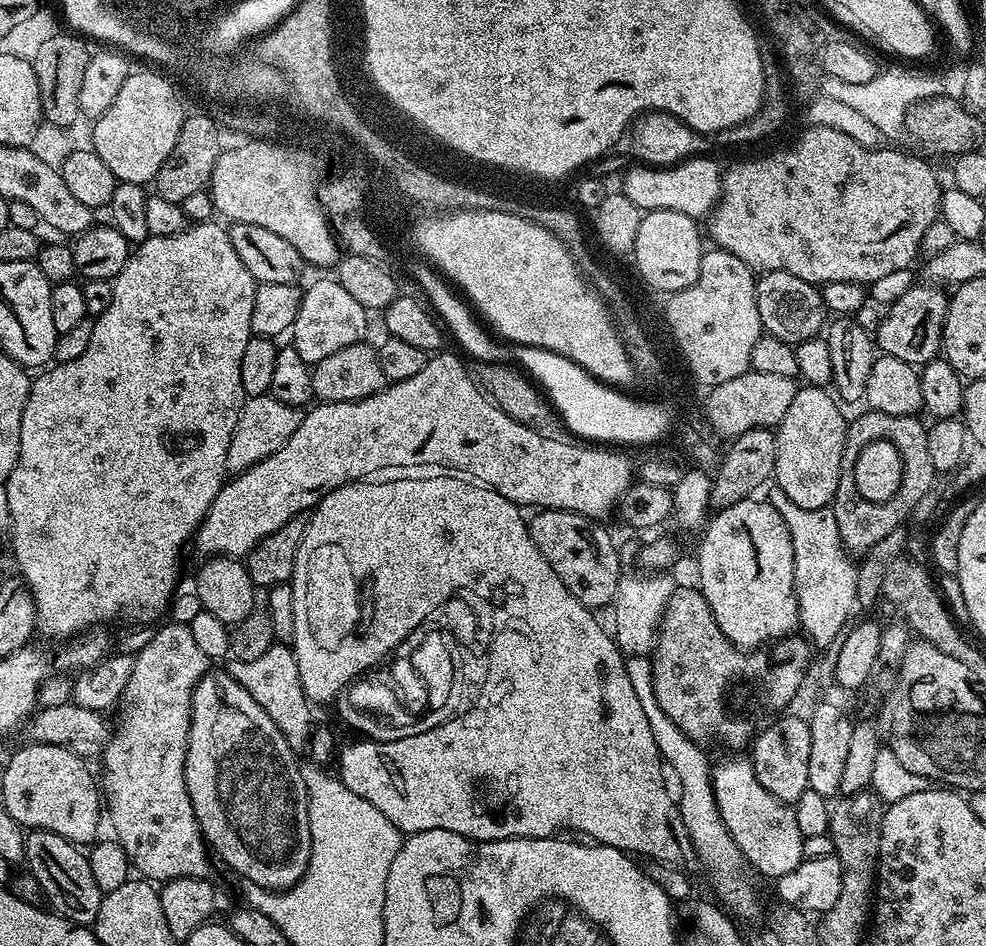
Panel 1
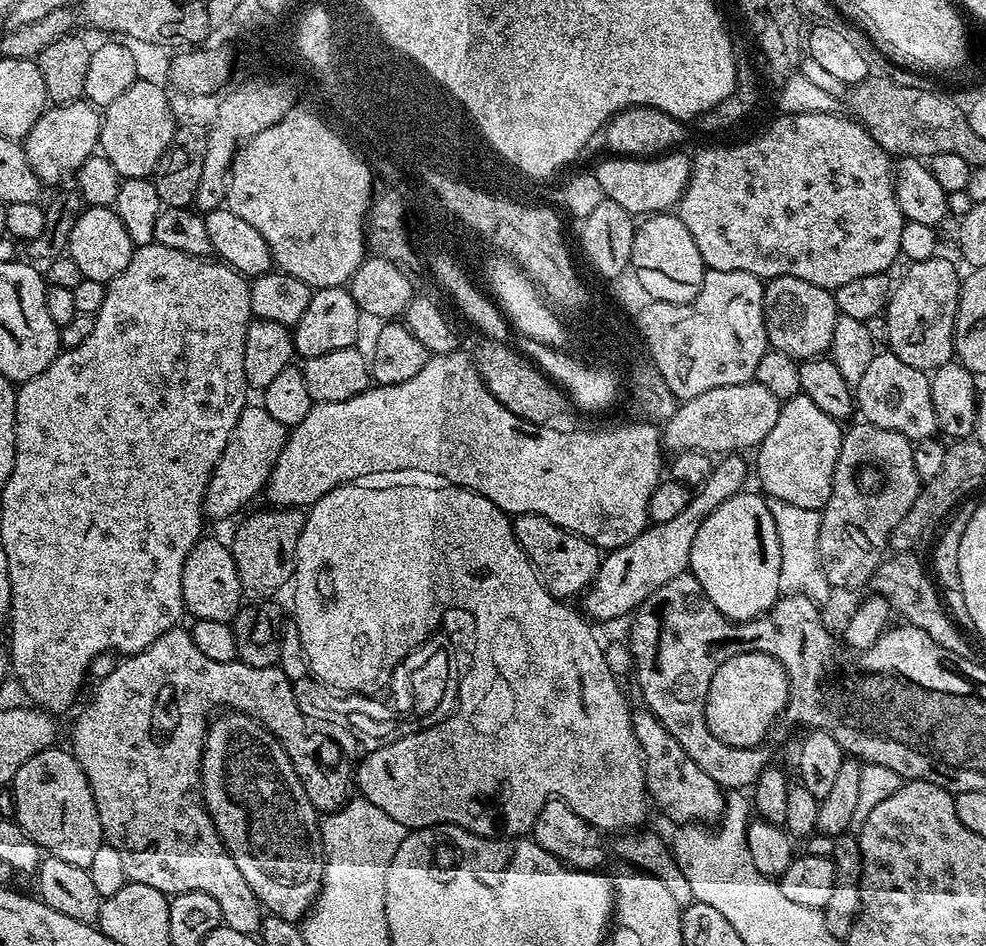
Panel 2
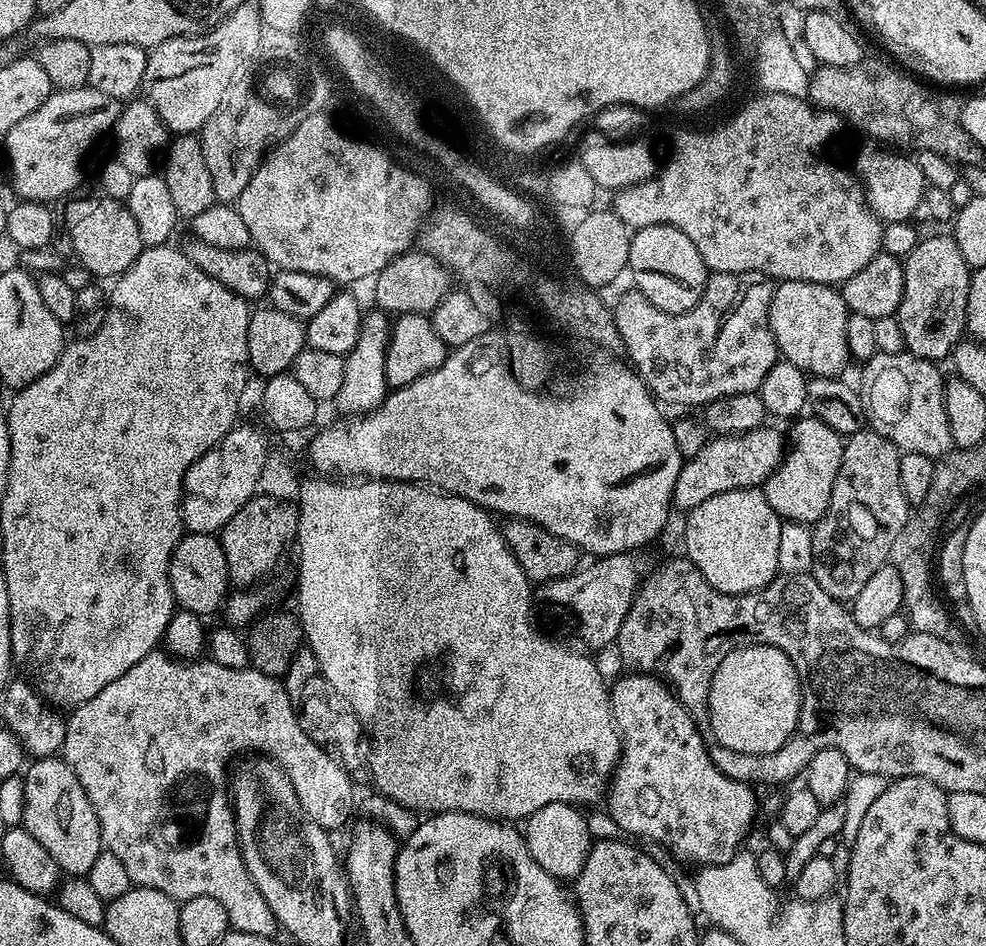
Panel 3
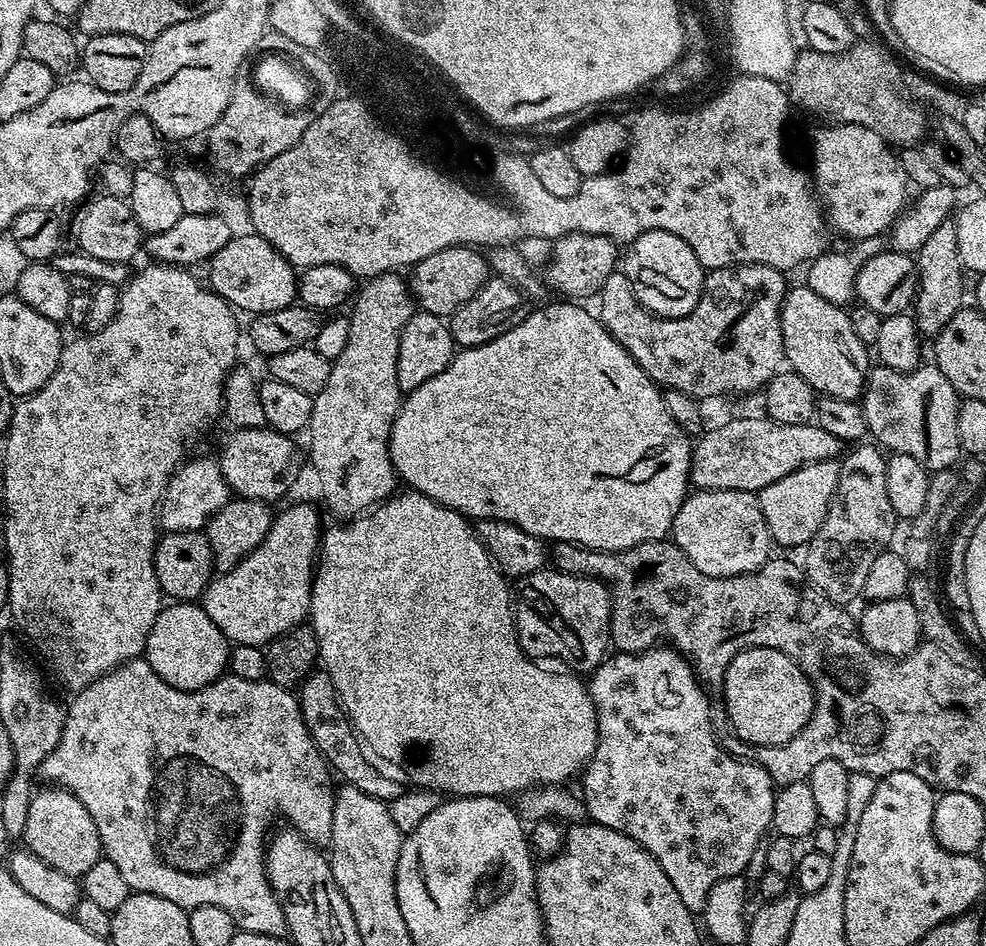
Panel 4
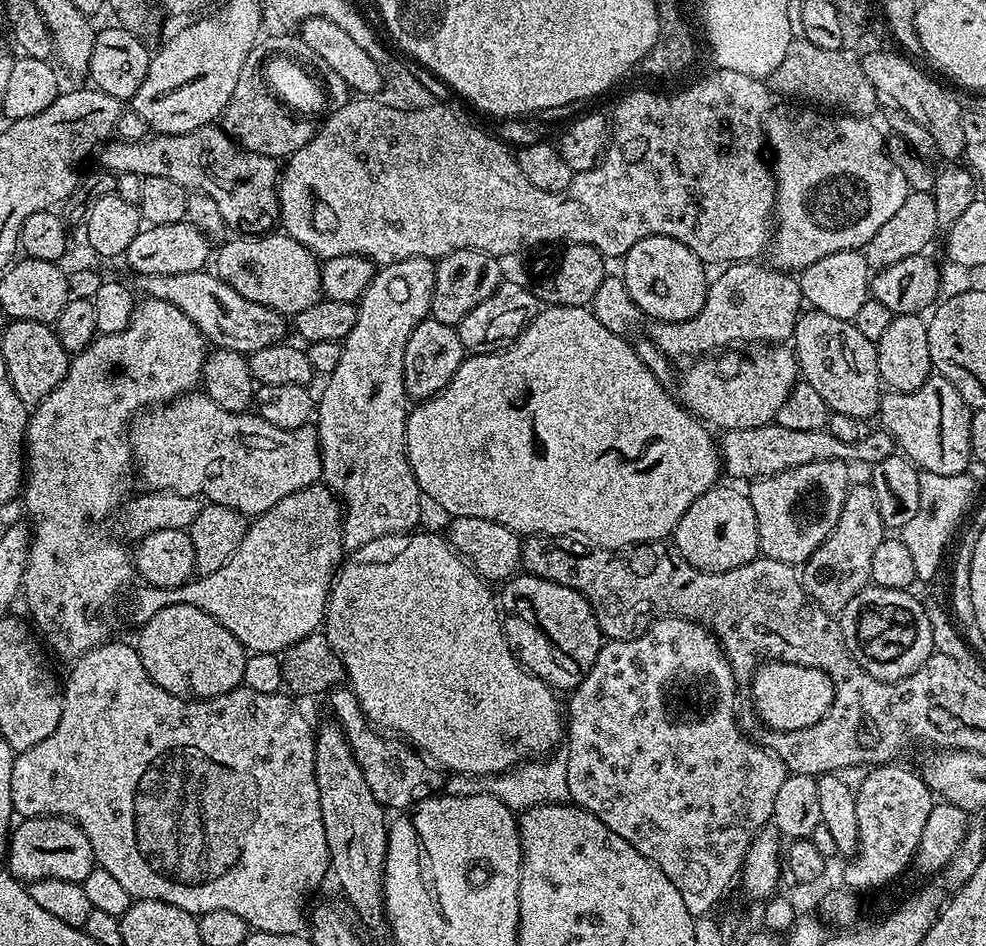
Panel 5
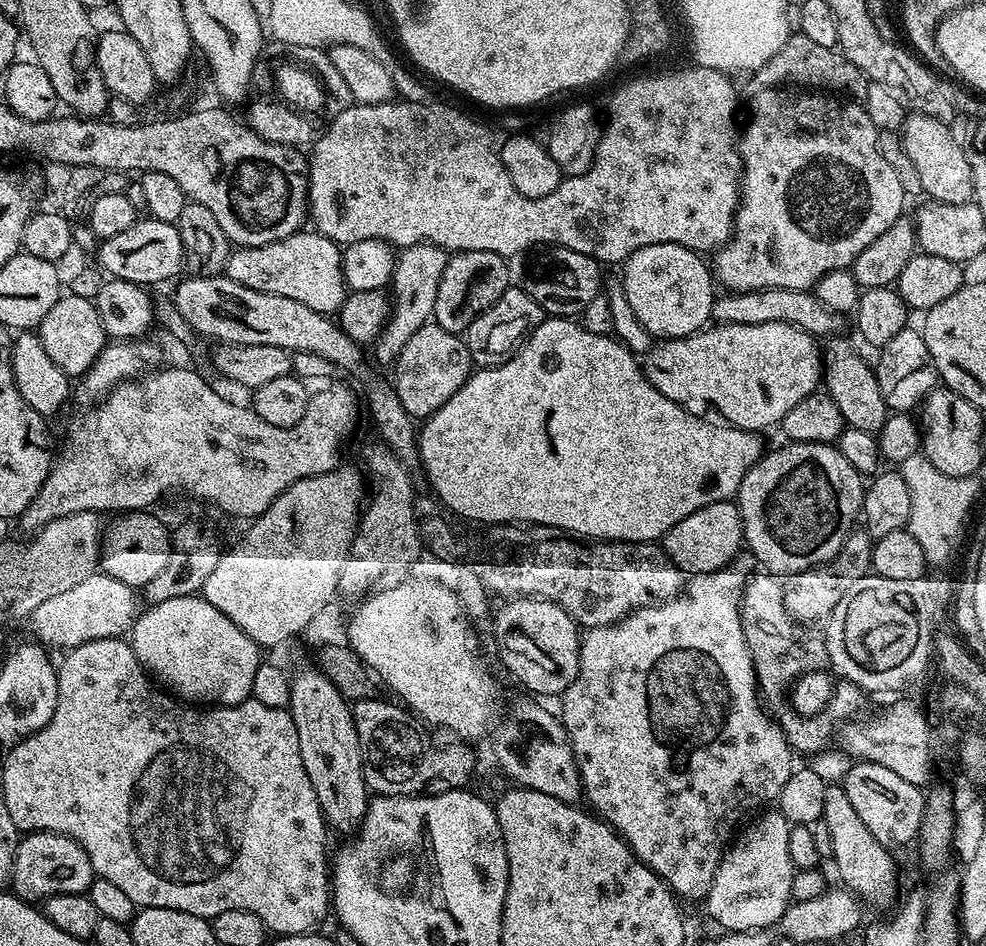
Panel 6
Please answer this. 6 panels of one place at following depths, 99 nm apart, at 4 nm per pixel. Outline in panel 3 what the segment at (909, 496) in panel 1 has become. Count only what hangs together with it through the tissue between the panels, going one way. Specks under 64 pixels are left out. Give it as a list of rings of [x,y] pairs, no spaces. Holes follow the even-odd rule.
[[[865,430],[856,432],[844,440],[844,453],[838,470],[838,478],[834,482],[834,490],[830,494],[830,506],[826,514],[817,520],[812,528],[812,567],[810,574],[830,594],[830,598],[841,602],[850,602],[858,598],[862,586],[882,565],[889,563],[892,547],[903,537],[904,527],[910,515],[910,505],[906,494],[902,494],[902,478],[898,476],[901,451],[890,442],[890,438],[882,438],[882,434]]]

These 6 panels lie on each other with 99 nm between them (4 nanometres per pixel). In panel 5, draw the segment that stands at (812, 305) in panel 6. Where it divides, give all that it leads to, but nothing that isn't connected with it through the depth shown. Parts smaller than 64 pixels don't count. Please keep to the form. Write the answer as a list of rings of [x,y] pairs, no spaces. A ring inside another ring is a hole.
[[[741,262],[727,265],[709,283],[704,308],[694,318],[683,320],[680,324],[667,325],[668,346],[666,353],[672,362],[691,361],[715,353],[717,350],[728,350],[733,346],[780,346],[791,341],[792,331],[796,328],[796,319],[799,318],[805,307],[799,279],[787,271],[769,266],[764,262]]]

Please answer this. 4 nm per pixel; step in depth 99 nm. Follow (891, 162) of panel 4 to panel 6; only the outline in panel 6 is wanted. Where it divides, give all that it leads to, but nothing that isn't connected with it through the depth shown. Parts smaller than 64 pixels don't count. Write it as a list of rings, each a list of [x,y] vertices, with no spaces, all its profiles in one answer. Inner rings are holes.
[[[773,87],[761,90],[758,95],[751,97],[752,109],[748,112],[748,121],[743,121],[742,131],[738,136],[738,143],[740,145],[740,158],[742,161],[742,175],[740,178],[740,207],[736,210],[736,223],[732,226],[732,236],[722,245],[717,248],[714,253],[716,259],[716,268],[714,264],[714,276],[718,281],[721,289],[728,292],[753,292],[754,290],[766,290],[767,288],[785,288],[786,290],[802,290],[803,292],[815,289],[816,283],[826,274],[831,271],[838,271],[840,269],[851,269],[853,262],[858,258],[858,254],[862,254],[862,250],[866,250],[866,246],[870,246],[870,242],[874,242],[874,238],[878,238],[878,234],[882,234],[890,226],[894,226],[896,220],[901,219],[904,208],[904,200],[906,201],[906,193],[902,190],[902,182],[898,182],[898,174],[894,174],[894,169],[890,167],[890,162],[886,162],[886,158],[882,158],[882,150],[878,150],[878,129],[874,126],[874,122],[870,118],[867,108],[863,103],[850,102],[854,104],[847,104],[844,100],[835,100],[837,98],[832,94],[817,94],[812,90],[789,90],[787,87]]]

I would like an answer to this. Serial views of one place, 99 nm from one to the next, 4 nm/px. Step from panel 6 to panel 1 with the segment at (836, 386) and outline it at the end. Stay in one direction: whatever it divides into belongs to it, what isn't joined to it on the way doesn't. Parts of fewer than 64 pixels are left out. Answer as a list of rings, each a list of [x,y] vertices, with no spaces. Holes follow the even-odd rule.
[[[765,272],[756,281],[756,301],[761,329],[782,342],[799,346],[815,340],[825,327],[826,307],[821,289],[794,274]]]

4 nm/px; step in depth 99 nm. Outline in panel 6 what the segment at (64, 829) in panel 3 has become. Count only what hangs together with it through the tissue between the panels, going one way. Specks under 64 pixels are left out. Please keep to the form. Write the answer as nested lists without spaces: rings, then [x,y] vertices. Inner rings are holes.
[[[30,832],[21,835],[16,847],[11,891],[20,900],[43,902],[54,894],[87,893],[92,885],[94,873],[90,858],[78,842],[53,832]]]

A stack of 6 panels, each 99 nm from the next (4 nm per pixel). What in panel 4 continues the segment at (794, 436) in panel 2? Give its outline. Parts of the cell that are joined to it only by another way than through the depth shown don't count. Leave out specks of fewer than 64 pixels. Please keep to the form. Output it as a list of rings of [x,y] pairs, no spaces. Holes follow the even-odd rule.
[[[834,459],[802,466],[794,474],[786,474],[786,478],[778,478],[778,482],[763,488],[758,499],[773,541],[784,548],[808,545],[826,518],[839,481],[840,460]]]

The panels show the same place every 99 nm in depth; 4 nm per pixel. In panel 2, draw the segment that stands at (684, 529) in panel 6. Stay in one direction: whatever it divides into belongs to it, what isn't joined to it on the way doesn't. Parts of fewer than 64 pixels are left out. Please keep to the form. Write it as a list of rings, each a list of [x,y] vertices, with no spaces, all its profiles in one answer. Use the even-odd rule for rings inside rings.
[[[745,490],[722,502],[722,506],[702,522],[694,536],[694,546],[690,546],[688,567],[692,576],[698,578],[702,590],[706,590],[706,598],[710,598],[721,614],[731,620],[752,620],[763,612],[769,612],[782,595],[782,546],[778,542],[778,526],[774,526],[768,500],[760,496]]]

